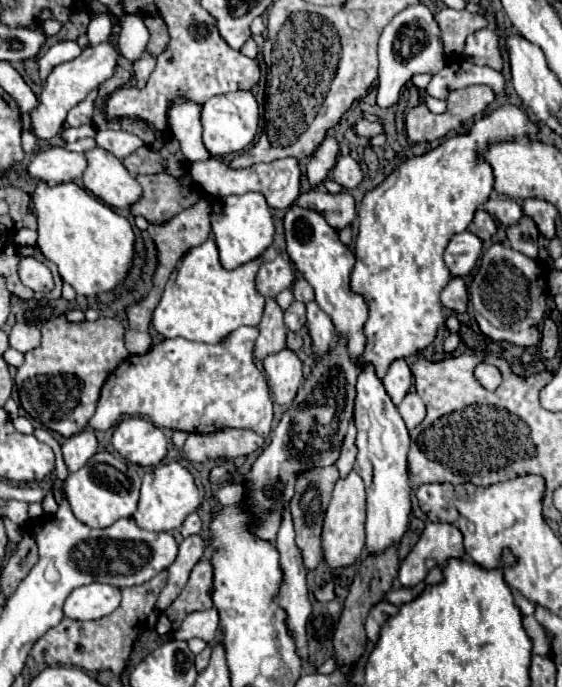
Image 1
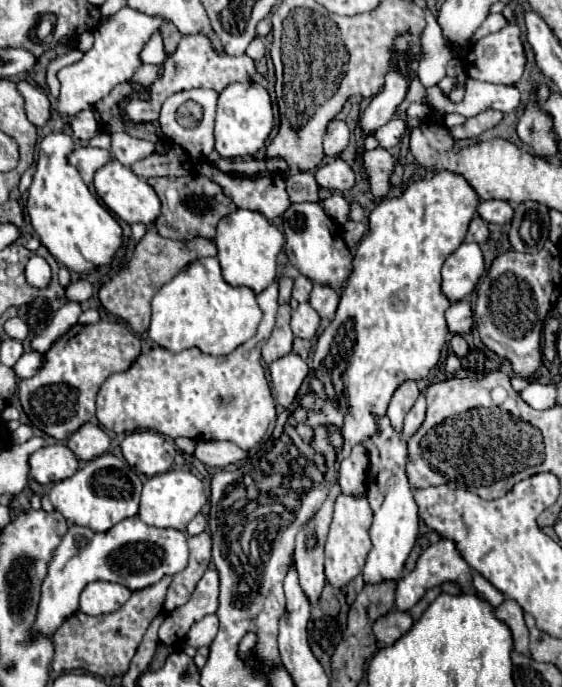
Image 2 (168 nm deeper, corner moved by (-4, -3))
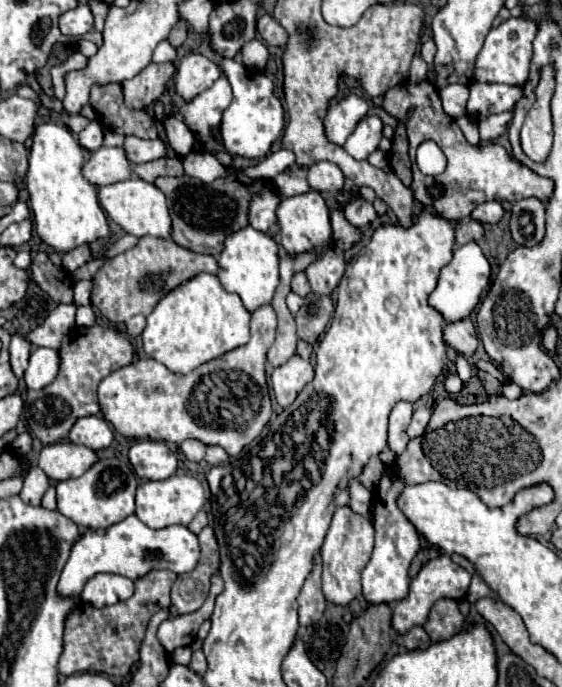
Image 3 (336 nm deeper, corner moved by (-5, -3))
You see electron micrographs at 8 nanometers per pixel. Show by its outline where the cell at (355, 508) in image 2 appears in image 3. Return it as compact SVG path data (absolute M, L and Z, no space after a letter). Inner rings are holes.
M338 507L330 529L326 533L324 545L322 545L322 593L328 603L334 605L348 605L360 595L360 573L370 561L374 547L374 527L368 519L362 519L362 515L354 515L350 507Z

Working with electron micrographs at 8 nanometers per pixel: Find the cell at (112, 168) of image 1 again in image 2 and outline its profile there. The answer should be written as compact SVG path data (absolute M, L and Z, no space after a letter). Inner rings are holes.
M111 159L107 165L103 165L93 179L95 191L97 195L103 199L103 203L125 223L133 225L133 223L145 223L145 225L153 225L153 219L157 219L159 209L161 209L161 201L157 197L157 193L153 191L153 187L137 177L129 167L125 167L123 163L119 163L117 159Z

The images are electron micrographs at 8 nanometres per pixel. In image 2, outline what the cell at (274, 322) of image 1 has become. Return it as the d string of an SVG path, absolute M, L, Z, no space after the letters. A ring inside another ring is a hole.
M279 275L279 311L277 311L277 321L275 321L273 333L267 339L267 343L263 345L265 363L271 363L273 359L279 359L279 357L291 353L291 343L293 343L293 333L289 329L291 285L293 285L293 281L289 277Z

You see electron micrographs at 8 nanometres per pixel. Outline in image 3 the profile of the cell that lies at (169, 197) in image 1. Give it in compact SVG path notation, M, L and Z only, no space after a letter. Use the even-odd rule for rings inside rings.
M232 171L228 177L220 177L214 183L206 185L198 179L182 177L160 177L154 183L168 199L168 209L172 217L172 239L194 253L204 253L218 257L224 249L226 235L244 229L248 225L248 207L254 195L264 191L262 179L252 179L238 171Z

